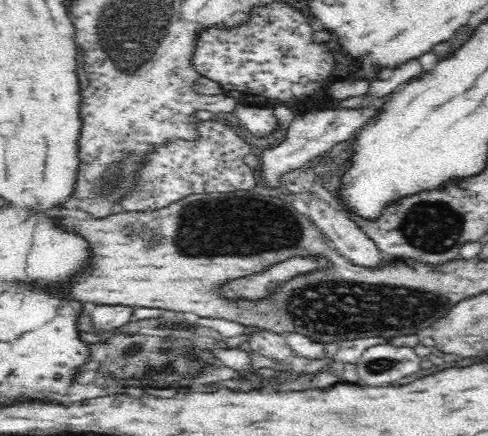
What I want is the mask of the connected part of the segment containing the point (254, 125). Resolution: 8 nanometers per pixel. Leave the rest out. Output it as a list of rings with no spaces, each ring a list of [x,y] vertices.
[[[237,102],[233,107],[232,114],[237,117],[237,123],[241,124],[251,134],[254,134],[255,137],[269,136],[271,132],[277,130],[279,125],[273,110],[258,104]]]

